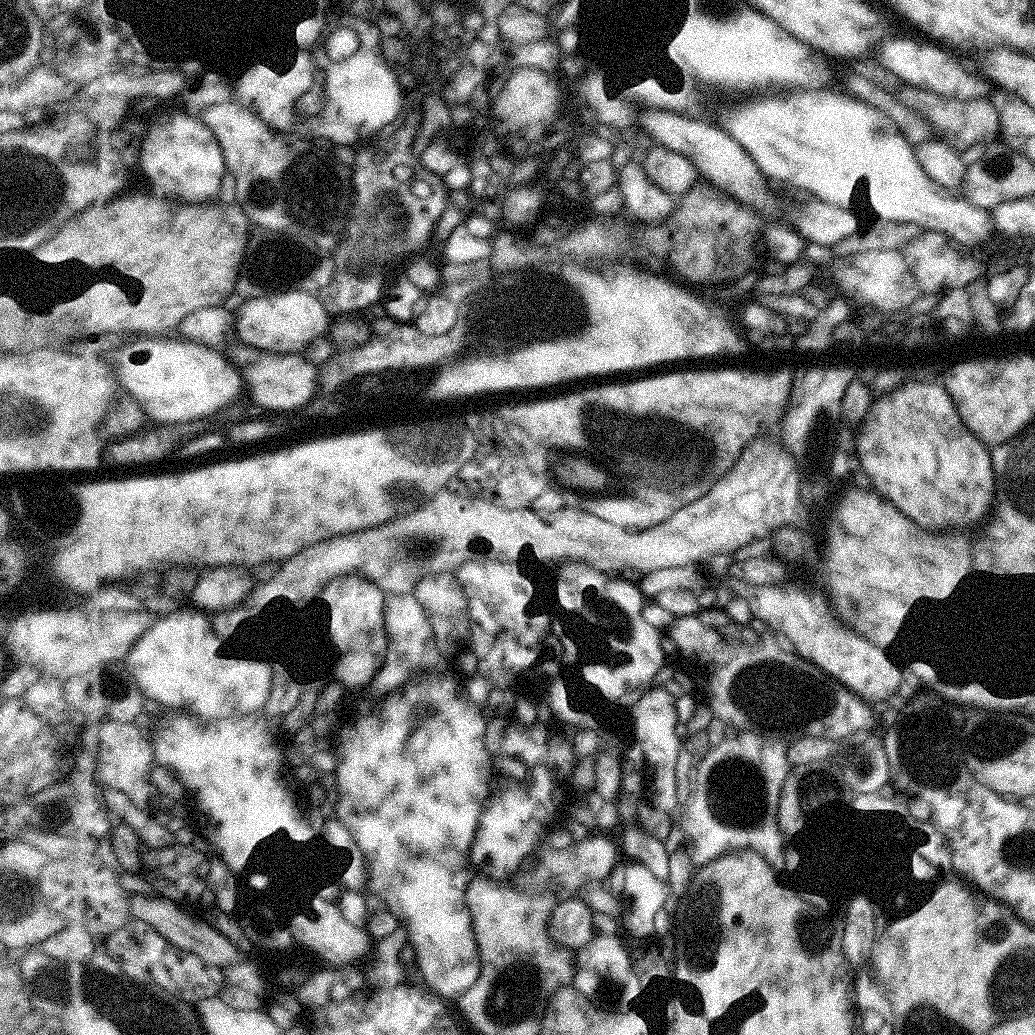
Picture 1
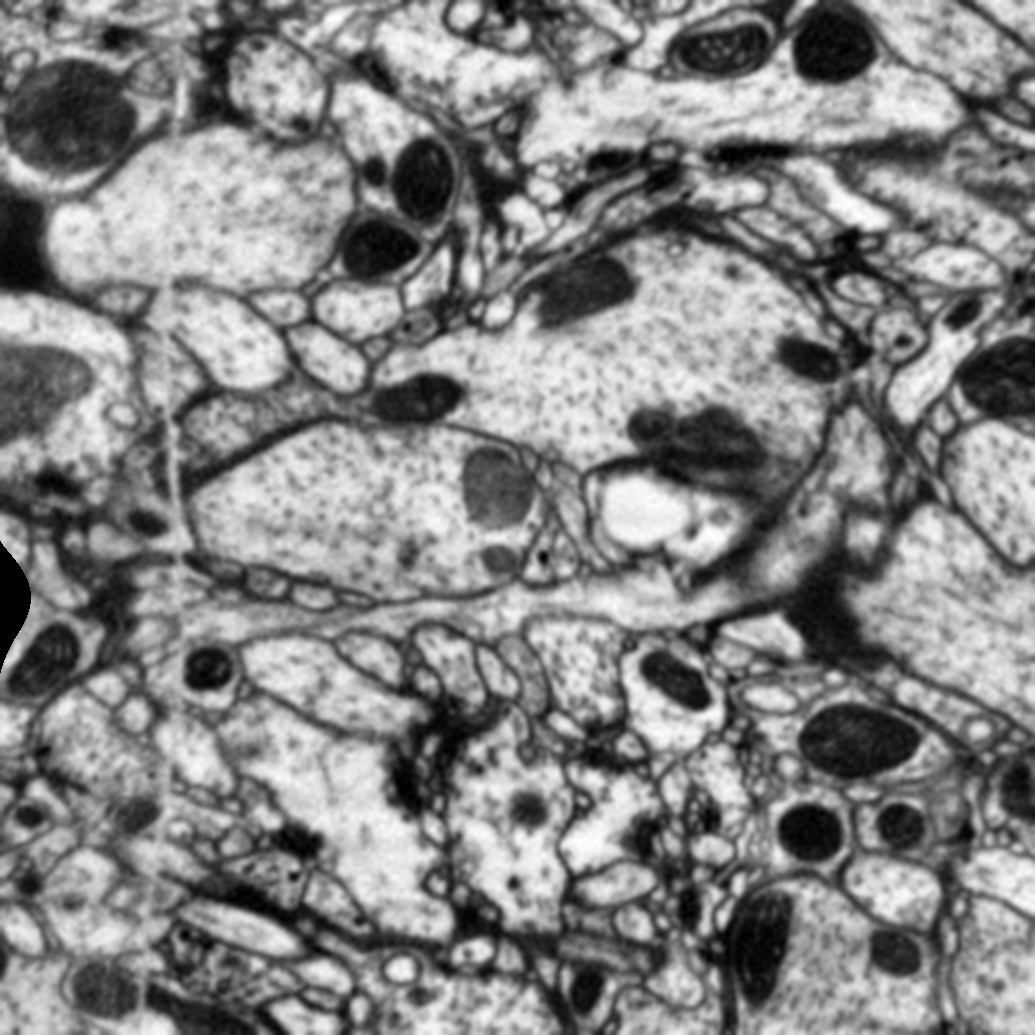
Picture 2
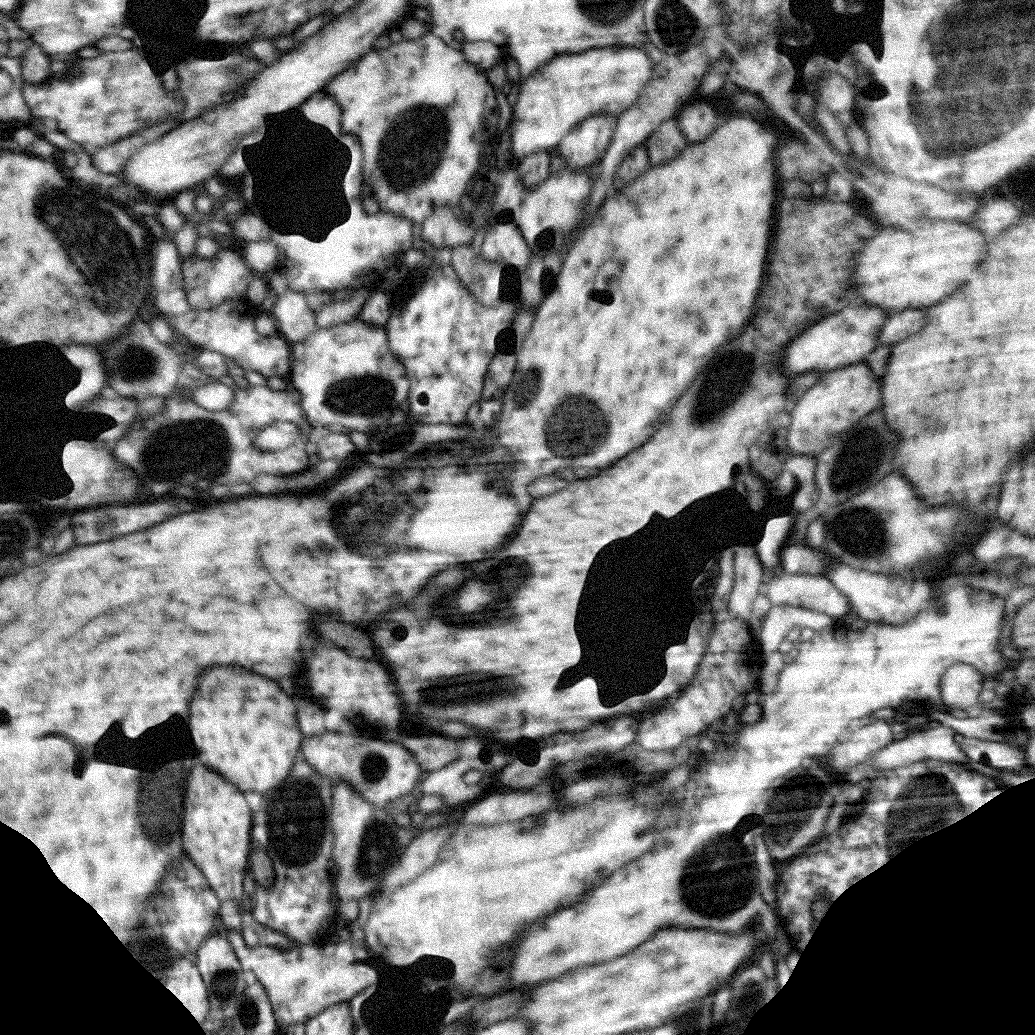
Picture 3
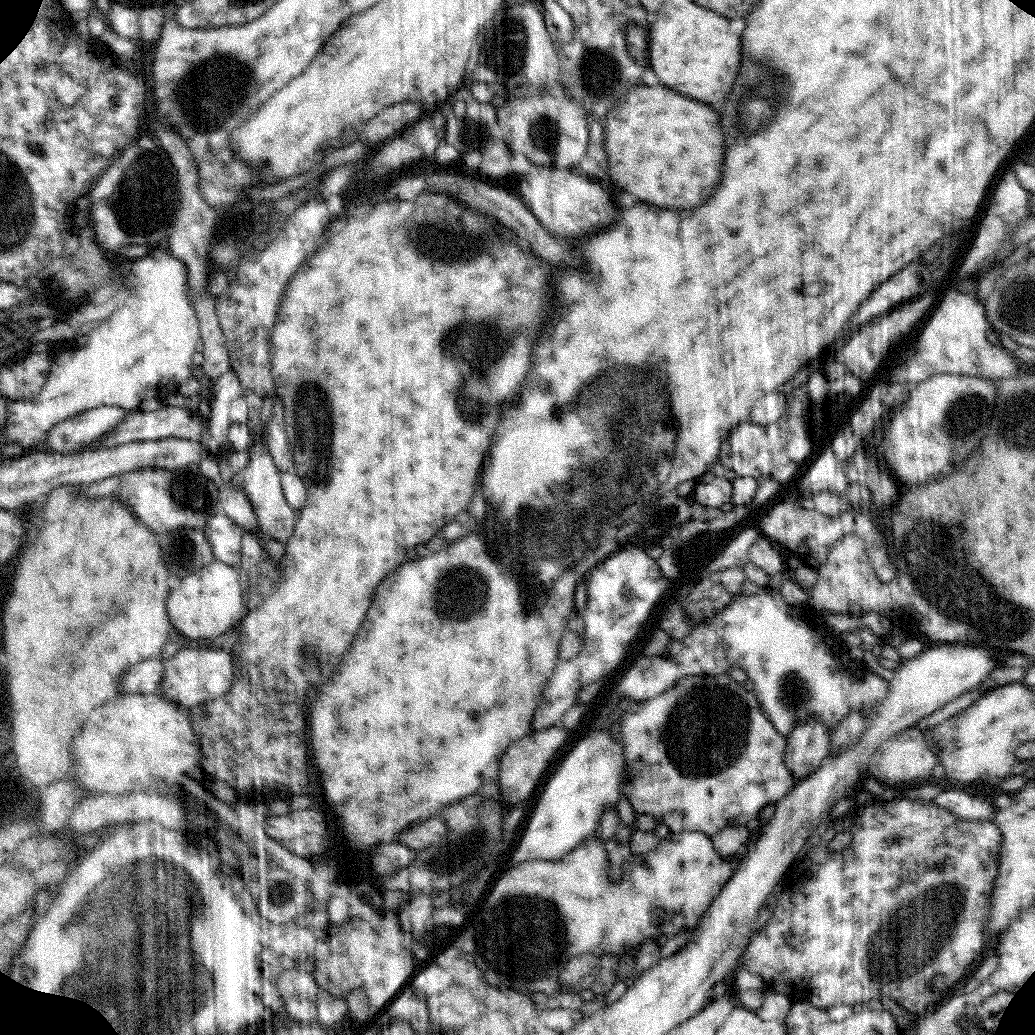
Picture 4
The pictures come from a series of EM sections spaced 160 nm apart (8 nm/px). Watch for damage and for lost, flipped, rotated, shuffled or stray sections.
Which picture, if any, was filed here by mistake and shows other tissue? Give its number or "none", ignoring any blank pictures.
none

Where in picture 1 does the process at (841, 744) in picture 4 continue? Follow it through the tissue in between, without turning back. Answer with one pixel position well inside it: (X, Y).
(574, 922)

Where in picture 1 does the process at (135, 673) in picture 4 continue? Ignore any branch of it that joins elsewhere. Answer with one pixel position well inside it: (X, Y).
(212, 326)

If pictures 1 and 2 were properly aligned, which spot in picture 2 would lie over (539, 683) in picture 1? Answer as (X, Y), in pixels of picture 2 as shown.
(610, 741)

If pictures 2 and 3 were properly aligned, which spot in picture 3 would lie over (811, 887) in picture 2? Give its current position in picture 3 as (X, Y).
(95, 326)

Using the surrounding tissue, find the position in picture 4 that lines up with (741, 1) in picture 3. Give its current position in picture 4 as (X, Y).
(391, 979)

